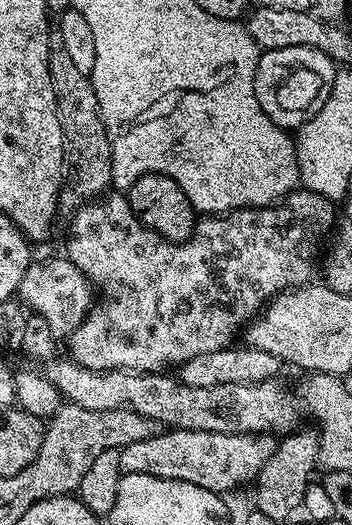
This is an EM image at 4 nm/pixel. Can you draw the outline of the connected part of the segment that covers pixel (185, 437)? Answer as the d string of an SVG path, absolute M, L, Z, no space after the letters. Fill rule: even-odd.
M163 430L158 436L143 438L143 442L131 442L119 451L119 466L124 474L151 474L159 478L186 480L195 486L203 486L203 490L211 490L218 494L226 494L240 484L256 481L259 470L271 458L278 441L269 434L215 434L214 432L196 432L195 430Z

